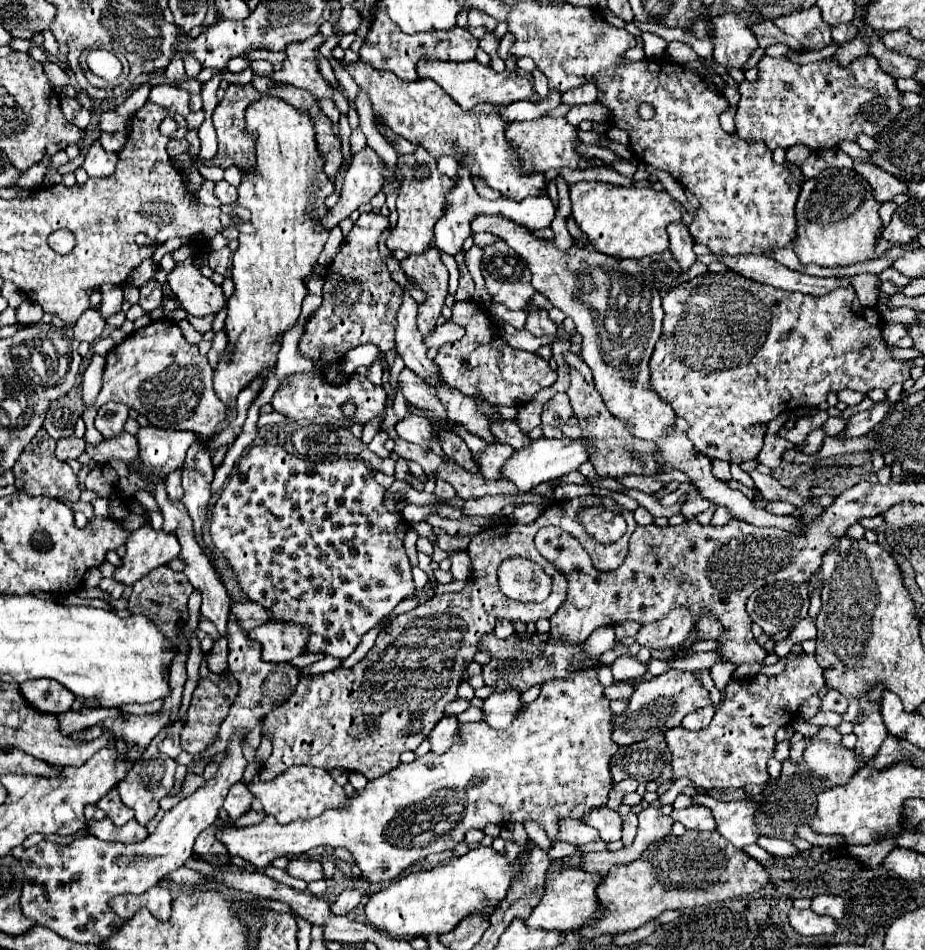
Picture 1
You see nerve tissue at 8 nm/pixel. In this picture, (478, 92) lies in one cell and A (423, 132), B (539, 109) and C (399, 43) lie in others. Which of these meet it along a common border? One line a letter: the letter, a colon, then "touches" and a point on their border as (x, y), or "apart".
A: touches (453, 98)
B: touches (513, 102)
C: touches (438, 60)

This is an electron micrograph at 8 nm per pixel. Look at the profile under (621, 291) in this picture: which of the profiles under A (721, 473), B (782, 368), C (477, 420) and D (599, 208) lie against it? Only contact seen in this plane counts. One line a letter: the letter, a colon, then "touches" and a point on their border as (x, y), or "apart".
A: touches (713, 473)
B: touches (651, 355)
C: apart
D: touches (605, 254)

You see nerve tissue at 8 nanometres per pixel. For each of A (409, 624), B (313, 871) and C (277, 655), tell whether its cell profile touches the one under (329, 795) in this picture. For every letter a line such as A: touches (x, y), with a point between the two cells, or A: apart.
A: touches (297, 765)
B: apart
C: apart

